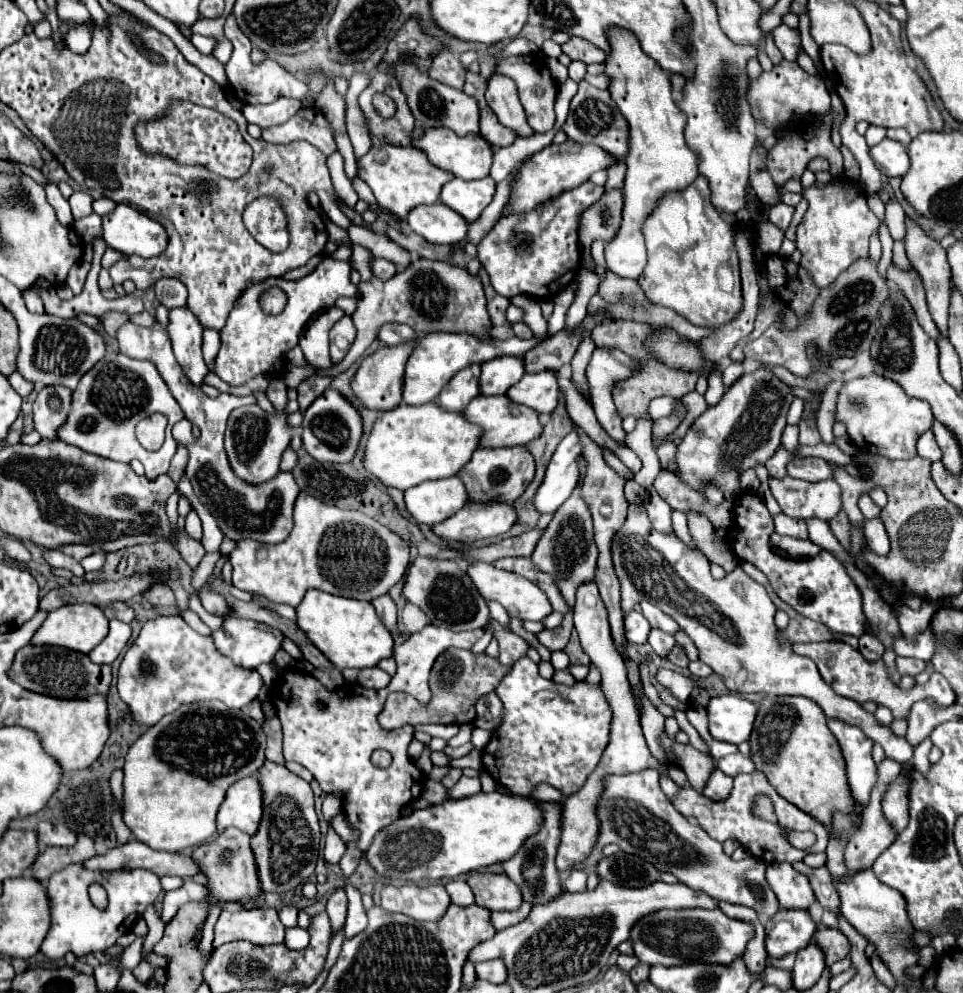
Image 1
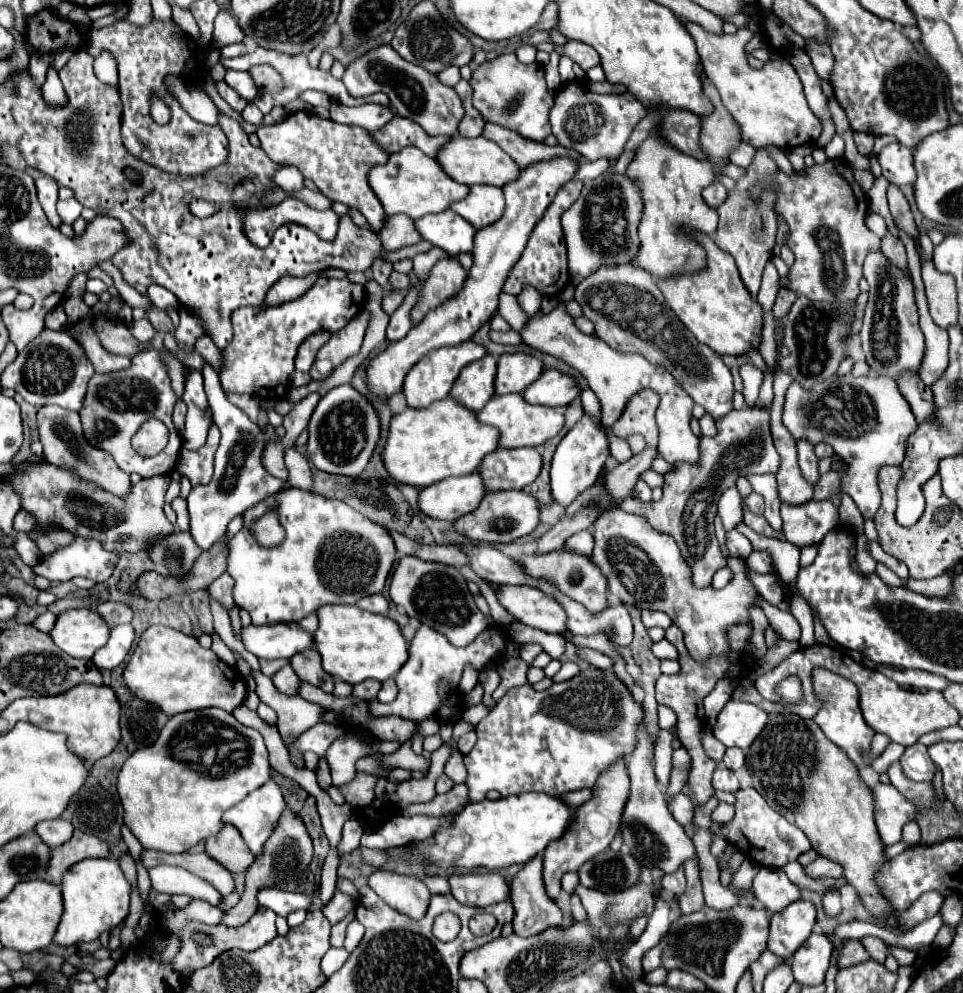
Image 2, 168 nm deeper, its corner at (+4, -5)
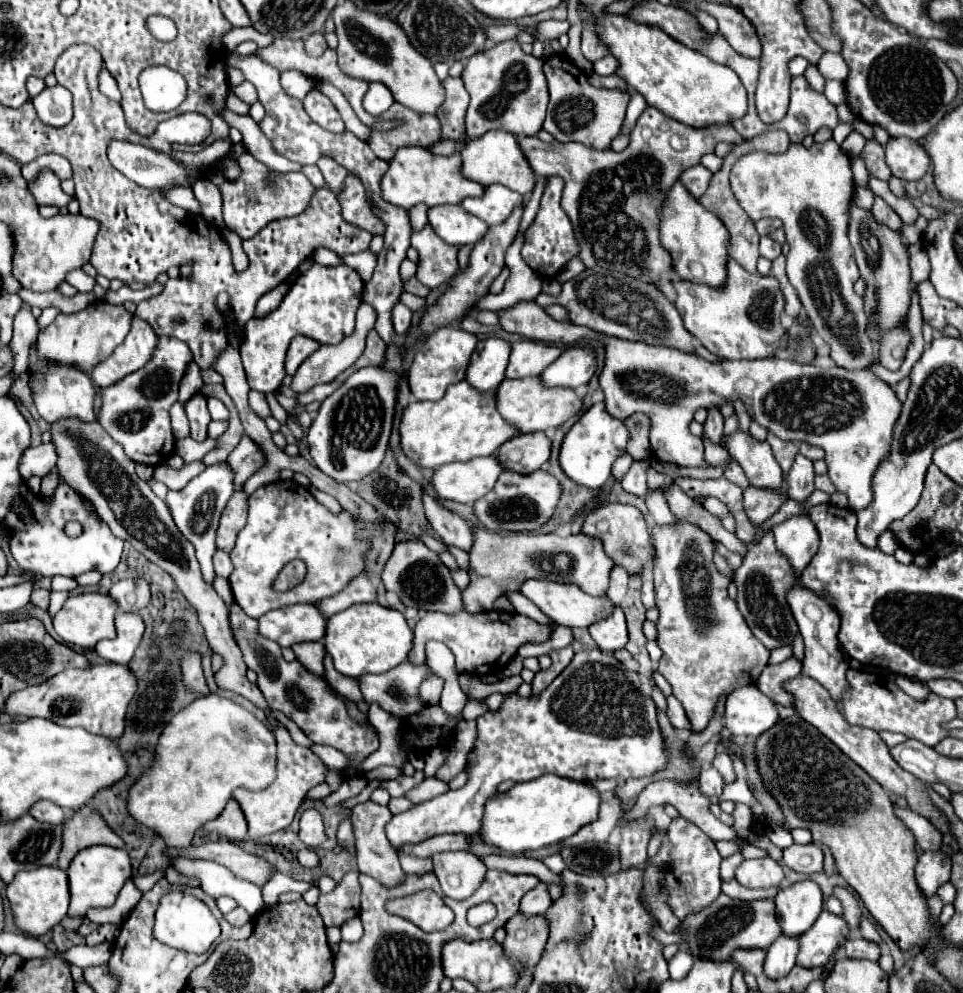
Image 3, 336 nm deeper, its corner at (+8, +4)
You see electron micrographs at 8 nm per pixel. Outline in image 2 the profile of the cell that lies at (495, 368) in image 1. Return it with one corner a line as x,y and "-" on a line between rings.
502,354
496,366
494,390
496,394
522,392
528,384
532,384
542,374
544,364
528,354

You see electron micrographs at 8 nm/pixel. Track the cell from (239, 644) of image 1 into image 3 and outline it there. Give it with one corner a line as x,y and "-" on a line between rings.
298,603
268,611
260,619
260,633
280,647
292,647
302,641
320,641
326,633
326,617
312,603

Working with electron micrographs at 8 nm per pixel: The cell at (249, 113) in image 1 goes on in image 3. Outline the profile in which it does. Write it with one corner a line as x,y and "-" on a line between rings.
242,81
240,85
236,85
236,87
230,87
230,91
238,97
238,99
242,99
242,101
246,101
246,103
256,103
256,91
254,91
254,85
250,83
250,81

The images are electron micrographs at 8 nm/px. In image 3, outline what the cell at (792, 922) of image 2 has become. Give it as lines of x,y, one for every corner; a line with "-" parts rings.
810,879
782,887
774,901
782,933
790,937
800,937
804,931
808,931
824,909
822,891

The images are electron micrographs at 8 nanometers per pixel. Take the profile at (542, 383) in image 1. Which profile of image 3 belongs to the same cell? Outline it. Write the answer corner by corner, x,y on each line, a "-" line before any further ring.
572,347
564,351
544,373
542,379
548,387
572,387
586,385
598,369
596,353
590,347

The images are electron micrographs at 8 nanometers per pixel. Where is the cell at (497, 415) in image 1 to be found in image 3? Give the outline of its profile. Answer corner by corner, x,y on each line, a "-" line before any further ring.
540,377
504,379
496,391
496,407
506,421
518,427
520,433
532,433
564,425
582,409
582,397
570,387
546,387

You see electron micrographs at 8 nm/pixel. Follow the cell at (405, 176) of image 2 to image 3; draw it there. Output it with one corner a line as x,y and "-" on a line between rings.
402,147
396,151
394,159
390,161
390,169
382,177
382,199
410,209
418,203
426,203
428,207
434,205
448,205
448,203
462,203
466,197
482,197
484,185
470,181
462,175
462,159
460,153
450,157
436,157
424,147

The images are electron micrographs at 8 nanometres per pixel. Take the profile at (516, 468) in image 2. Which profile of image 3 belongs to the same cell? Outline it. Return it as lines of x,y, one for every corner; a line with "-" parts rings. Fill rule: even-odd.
520,433
500,447
498,457
508,469
516,469
518,473
532,473
550,459
550,447
552,443
546,433
-
506,455
516,455
516,463
508,461

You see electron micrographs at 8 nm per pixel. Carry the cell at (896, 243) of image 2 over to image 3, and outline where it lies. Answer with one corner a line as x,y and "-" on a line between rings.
876,197
876,199
874,199
872,215
874,215
876,221
888,225
888,227
894,229
894,231
900,231
900,227
902,227
902,219
888,207
888,203
886,203
882,197

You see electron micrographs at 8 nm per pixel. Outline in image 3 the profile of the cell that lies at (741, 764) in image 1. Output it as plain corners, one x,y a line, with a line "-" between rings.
704,767
700,771
698,787
706,797
718,797
722,793
722,789
724,789
724,779
720,777
718,771
714,771
714,767

